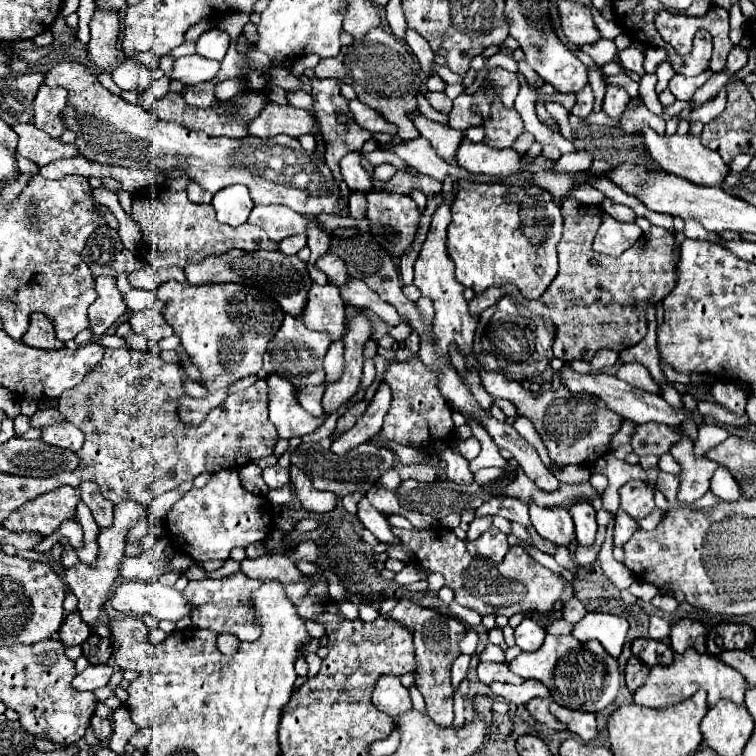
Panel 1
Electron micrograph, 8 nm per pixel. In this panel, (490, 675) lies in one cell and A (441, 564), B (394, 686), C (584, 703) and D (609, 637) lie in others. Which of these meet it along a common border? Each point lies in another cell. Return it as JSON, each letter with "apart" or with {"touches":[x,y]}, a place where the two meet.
{"A":"apart","B":"apart","C":{"touches":[514,672]},"D":"apart"}

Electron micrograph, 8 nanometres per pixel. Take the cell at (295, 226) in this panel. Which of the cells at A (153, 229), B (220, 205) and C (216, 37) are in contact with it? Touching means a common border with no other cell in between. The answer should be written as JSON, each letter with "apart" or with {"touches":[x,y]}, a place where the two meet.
{"A":{"touches":[263,231]},"B":{"touches":[250,212]},"C":"apart"}

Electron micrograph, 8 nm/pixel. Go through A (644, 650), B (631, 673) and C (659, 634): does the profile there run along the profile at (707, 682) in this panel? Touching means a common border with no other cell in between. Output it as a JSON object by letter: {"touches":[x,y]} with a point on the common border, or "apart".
{"A":{"touches":[664,664]},"B":{"touches":[644,681]},"C":"apart"}

